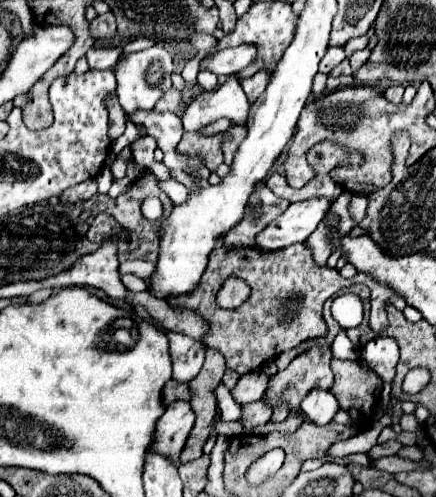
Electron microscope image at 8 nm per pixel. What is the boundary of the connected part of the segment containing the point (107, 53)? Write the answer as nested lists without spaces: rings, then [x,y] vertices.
[[[90,49],[86,53],[90,69],[112,69],[122,49]]]

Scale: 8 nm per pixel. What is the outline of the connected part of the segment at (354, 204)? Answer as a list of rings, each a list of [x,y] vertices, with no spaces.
[[[352,195],[352,201],[350,201],[350,215],[356,223],[360,223],[364,217],[366,217],[366,209],[368,209],[368,201],[364,195]]]

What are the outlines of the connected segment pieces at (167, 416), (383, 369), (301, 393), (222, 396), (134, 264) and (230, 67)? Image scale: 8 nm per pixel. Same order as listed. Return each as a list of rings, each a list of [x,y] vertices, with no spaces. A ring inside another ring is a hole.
[[[174,401],[166,407],[164,415],[156,421],[152,443],[148,445],[148,453],[156,453],[166,457],[170,463],[178,465],[182,449],[190,437],[196,415],[188,401]]]
[[[376,337],[362,347],[362,359],[366,359],[370,369],[374,369],[382,377],[379,405],[385,411],[392,398],[391,385],[396,375],[398,359],[400,359],[398,343],[392,337]]]
[[[330,345],[312,347],[312,349],[304,351],[302,355],[294,357],[292,363],[290,363],[284,371],[278,371],[276,375],[272,375],[272,377],[268,379],[268,389],[266,389],[266,393],[264,393],[264,399],[268,401],[268,405],[272,407],[272,411],[276,411],[280,403],[286,403],[290,411],[302,413],[302,411],[300,411],[300,403],[302,403],[302,399],[304,399],[312,389],[326,389],[326,391],[330,391],[330,389],[332,389],[332,383],[334,383],[334,373],[332,373],[332,369],[330,369],[330,359],[332,359]]]
[[[218,385],[216,389],[216,399],[218,399],[218,405],[222,409],[222,421],[224,423],[230,423],[230,421],[236,421],[240,419],[240,405],[232,399],[230,395],[230,389],[226,385]]]
[[[132,260],[121,263],[119,266],[119,274],[125,275],[132,273],[141,279],[147,279],[154,272],[156,266],[155,261],[149,260]]]
[[[244,43],[240,47],[222,49],[210,59],[202,59],[200,69],[210,69],[216,75],[236,75],[242,69],[246,69],[248,65],[252,65],[252,61],[256,61],[256,57],[258,57],[256,45]]]

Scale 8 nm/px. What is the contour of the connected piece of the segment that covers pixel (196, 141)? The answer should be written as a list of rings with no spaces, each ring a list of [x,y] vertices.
[[[198,131],[192,133],[185,132],[180,143],[178,143],[178,151],[187,155],[198,155],[204,159],[205,166],[215,173],[216,169],[224,163],[224,155],[222,155],[222,139],[224,133],[216,133],[216,135],[202,135]]]

